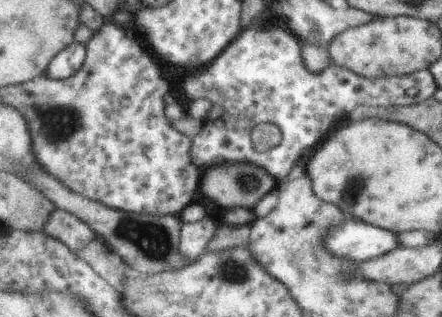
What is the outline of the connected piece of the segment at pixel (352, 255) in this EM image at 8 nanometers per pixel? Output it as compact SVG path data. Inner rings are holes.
M349 217L349 220L347 220L345 224L339 224L337 228L333 228L333 230L325 236L323 242L325 242L325 248L331 250L335 256L339 256L339 258L343 258L343 260L349 260L349 262L358 263L384 256L401 247L397 233L372 226L356 217Z

